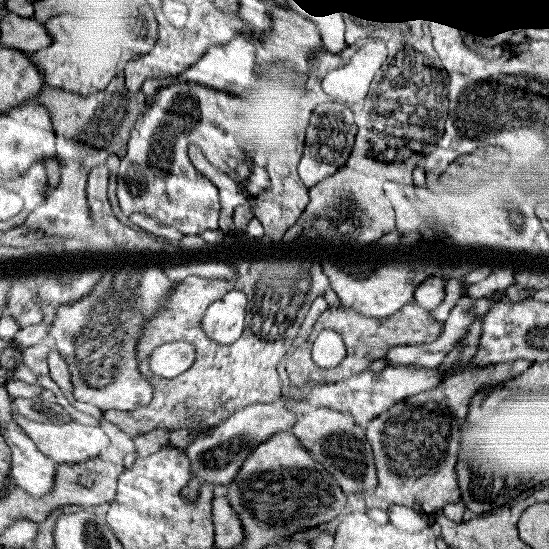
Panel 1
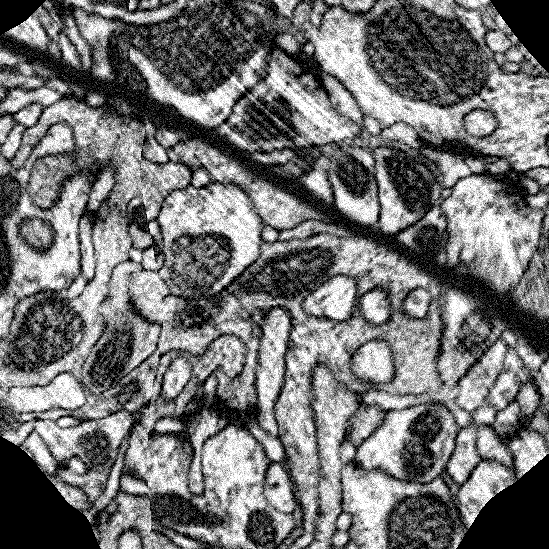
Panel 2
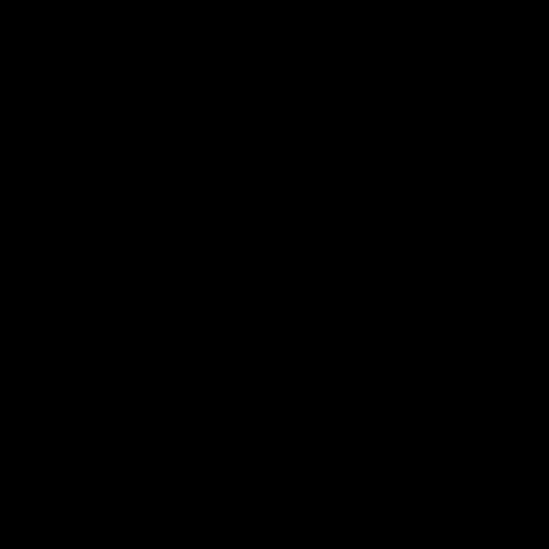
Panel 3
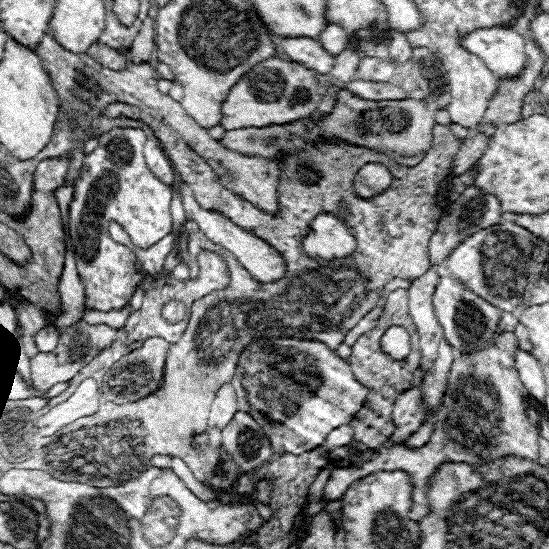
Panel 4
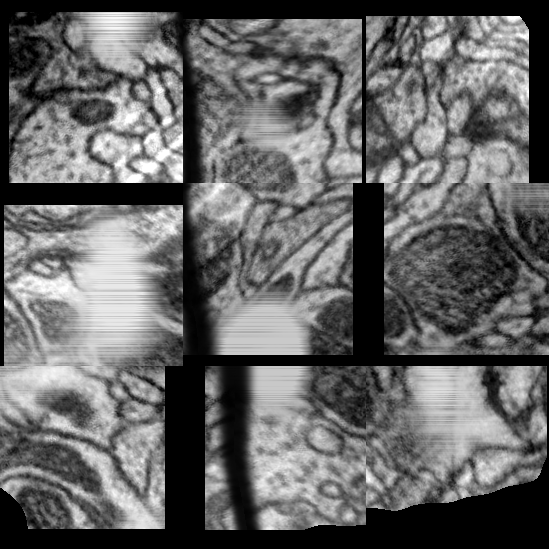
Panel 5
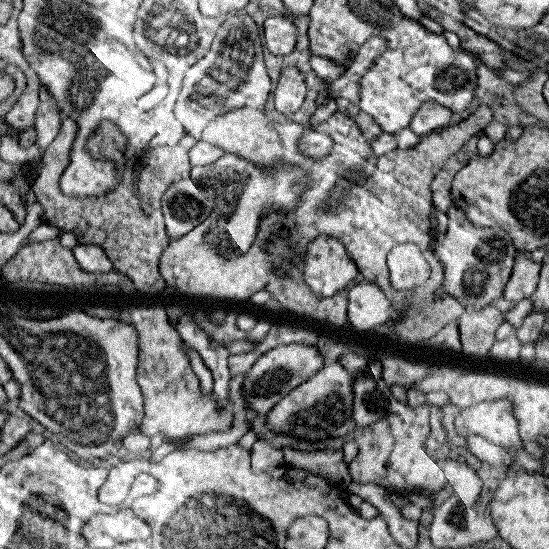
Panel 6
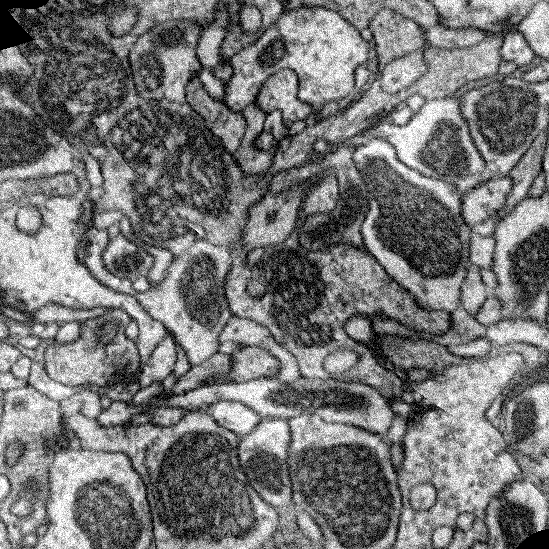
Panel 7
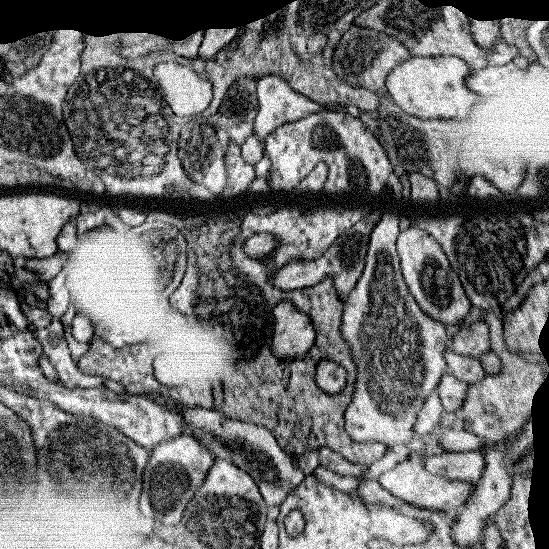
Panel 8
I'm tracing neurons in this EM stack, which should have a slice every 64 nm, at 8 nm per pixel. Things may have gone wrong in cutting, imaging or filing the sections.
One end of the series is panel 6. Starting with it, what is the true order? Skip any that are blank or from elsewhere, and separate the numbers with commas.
6, 2, 4, 1, 8, 5, 7

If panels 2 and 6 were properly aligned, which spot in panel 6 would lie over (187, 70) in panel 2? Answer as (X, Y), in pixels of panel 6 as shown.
(76, 356)

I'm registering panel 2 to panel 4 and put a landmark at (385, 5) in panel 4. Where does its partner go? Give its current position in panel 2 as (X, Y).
(548, 432)

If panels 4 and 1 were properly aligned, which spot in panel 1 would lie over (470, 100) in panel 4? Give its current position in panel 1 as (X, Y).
(86, 448)

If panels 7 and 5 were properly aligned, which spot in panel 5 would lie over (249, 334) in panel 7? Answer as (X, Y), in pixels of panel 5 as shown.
(261, 225)

